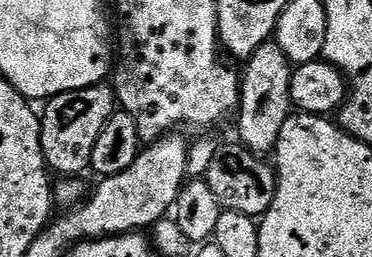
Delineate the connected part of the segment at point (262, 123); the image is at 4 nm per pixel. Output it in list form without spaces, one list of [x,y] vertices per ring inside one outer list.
[[[269,43],[258,47],[252,56],[247,58],[245,69],[242,69],[240,83],[240,137],[239,140],[254,152],[268,155],[275,150],[278,135],[282,135],[282,123],[290,120],[294,113],[290,83],[292,82],[293,64],[289,61],[282,47]]]

